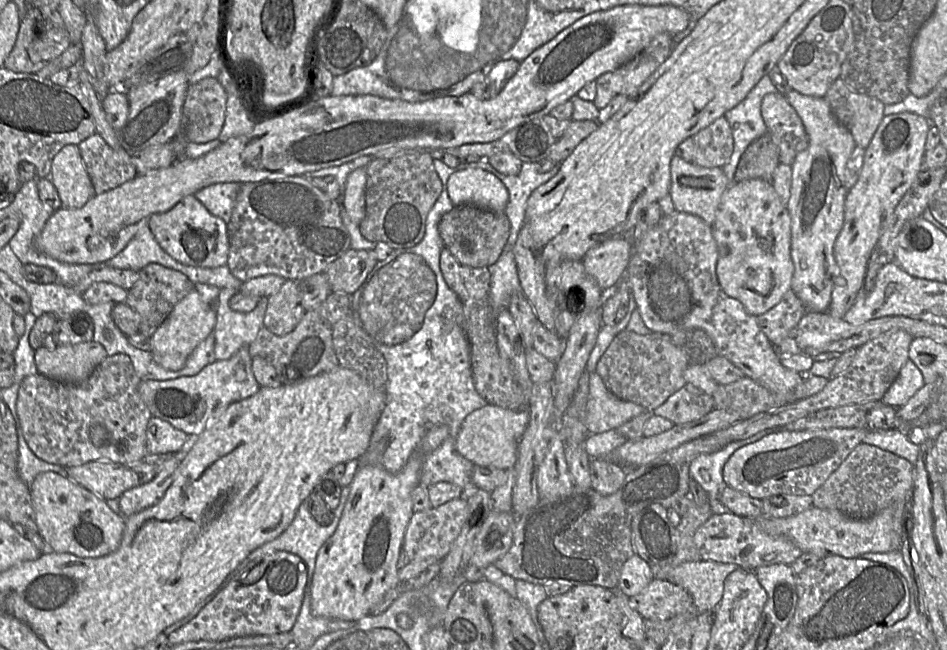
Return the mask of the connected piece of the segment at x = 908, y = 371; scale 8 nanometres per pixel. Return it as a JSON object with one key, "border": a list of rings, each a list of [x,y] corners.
{"border":[[[908,360],[881,400],[885,404],[900,408],[904,406],[924,384],[922,372],[911,360]]]}

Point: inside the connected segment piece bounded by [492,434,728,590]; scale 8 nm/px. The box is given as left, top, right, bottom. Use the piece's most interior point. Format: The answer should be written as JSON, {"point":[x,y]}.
{"point":[582,538]}

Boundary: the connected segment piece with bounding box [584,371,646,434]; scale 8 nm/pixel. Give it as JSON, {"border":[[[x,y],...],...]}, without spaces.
{"border":[[[595,372],[589,374],[589,395],[584,425],[589,434],[616,430],[646,409],[615,396]]]}

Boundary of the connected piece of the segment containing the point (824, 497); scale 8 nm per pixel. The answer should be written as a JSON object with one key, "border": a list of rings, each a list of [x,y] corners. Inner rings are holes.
{"border":[[[861,443],[812,495],[813,506],[834,509],[849,518],[867,520],[896,501],[911,501],[914,465],[877,446]]]}

